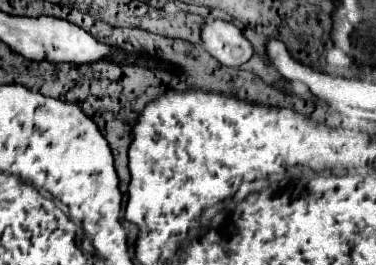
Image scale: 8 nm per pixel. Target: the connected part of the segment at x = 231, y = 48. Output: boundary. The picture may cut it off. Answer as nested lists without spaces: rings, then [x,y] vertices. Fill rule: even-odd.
[[[207,20],[201,32],[201,38],[203,38],[203,48],[213,58],[217,58],[223,66],[237,68],[253,56],[251,42],[231,22]]]

